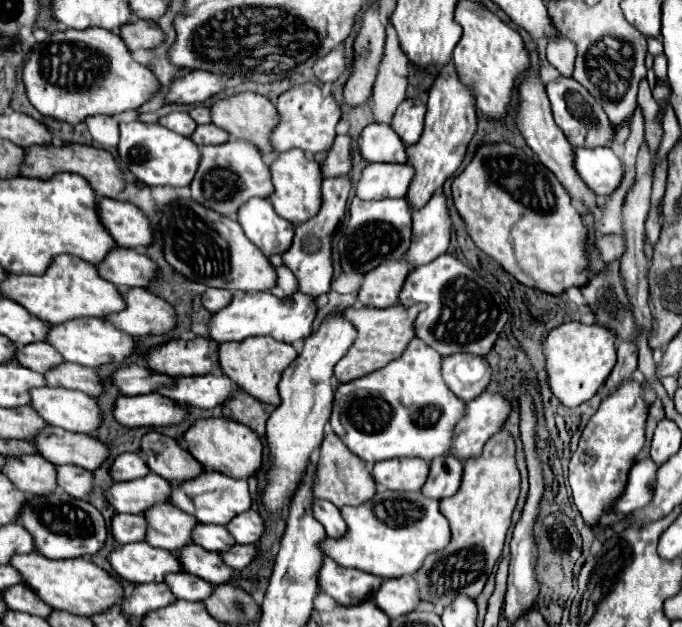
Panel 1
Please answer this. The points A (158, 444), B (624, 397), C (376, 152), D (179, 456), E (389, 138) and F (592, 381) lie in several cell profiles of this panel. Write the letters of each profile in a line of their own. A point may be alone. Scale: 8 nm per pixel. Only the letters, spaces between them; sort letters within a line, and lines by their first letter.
A D
B
C E
F

